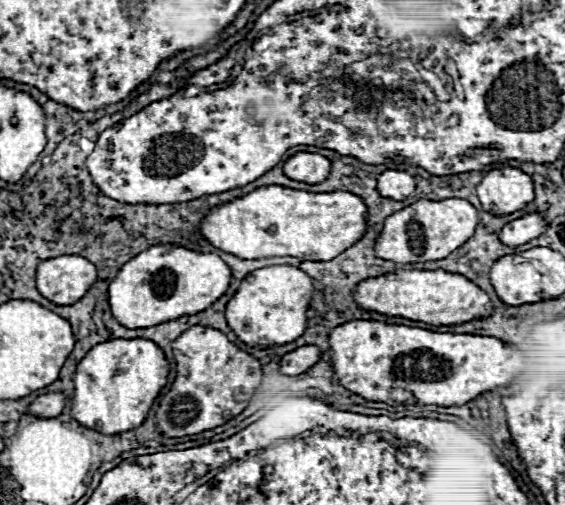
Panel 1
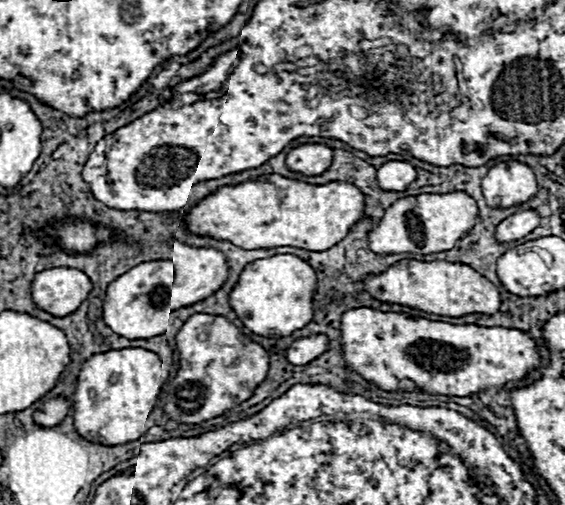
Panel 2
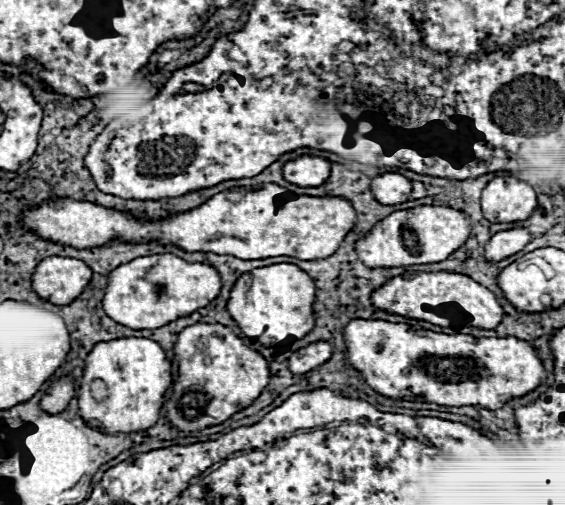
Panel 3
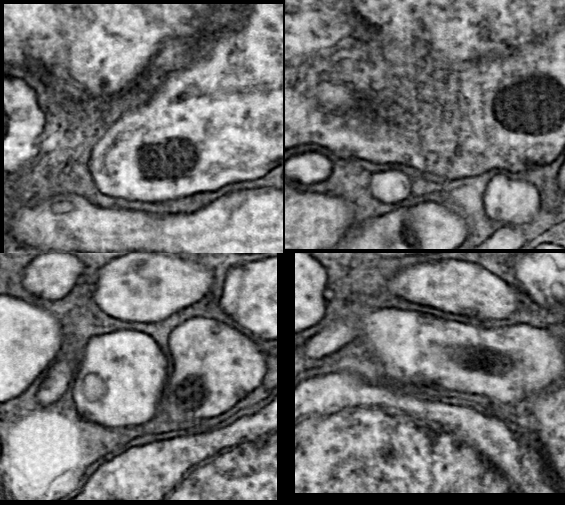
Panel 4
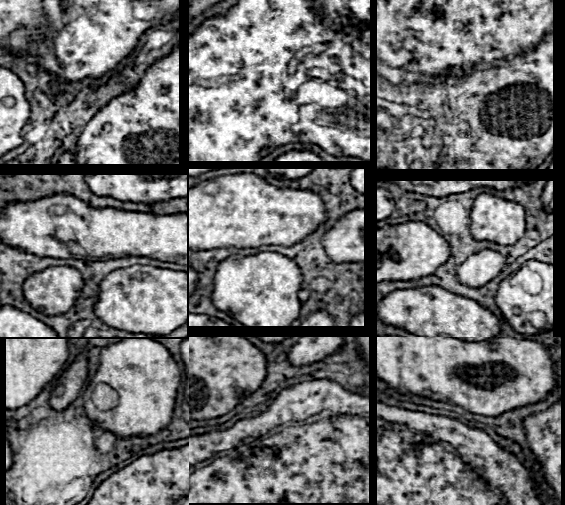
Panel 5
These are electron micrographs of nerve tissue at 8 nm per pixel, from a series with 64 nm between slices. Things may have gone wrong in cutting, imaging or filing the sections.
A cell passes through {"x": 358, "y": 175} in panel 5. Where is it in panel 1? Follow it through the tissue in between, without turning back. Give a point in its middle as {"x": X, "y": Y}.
{"x": 398, "y": 186}

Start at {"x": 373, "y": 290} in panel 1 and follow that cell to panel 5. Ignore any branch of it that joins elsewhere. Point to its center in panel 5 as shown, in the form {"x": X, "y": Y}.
{"x": 430, "y": 312}

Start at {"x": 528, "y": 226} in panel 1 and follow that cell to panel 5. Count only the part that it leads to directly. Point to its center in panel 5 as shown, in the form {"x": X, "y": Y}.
{"x": 482, "y": 267}

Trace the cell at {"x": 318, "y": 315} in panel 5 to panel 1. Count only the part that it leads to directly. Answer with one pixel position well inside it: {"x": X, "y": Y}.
{"x": 294, "y": 364}

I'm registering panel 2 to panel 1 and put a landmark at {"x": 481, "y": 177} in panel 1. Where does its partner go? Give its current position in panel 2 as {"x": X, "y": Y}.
{"x": 483, "y": 167}

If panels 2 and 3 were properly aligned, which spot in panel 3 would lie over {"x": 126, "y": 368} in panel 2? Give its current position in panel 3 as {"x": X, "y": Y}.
{"x": 128, "y": 358}

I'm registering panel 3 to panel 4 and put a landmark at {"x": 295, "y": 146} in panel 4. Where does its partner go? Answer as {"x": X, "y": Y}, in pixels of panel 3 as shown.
{"x": 293, "y": 150}

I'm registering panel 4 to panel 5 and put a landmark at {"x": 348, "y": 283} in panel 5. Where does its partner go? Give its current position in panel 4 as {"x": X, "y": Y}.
{"x": 373, "y": 282}

